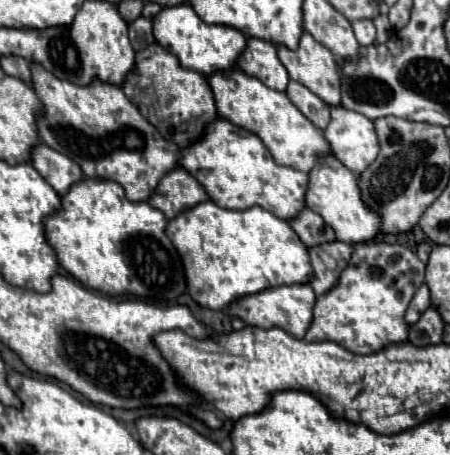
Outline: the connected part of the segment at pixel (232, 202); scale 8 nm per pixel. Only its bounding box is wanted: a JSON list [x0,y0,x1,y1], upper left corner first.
[180,118,308,220]

